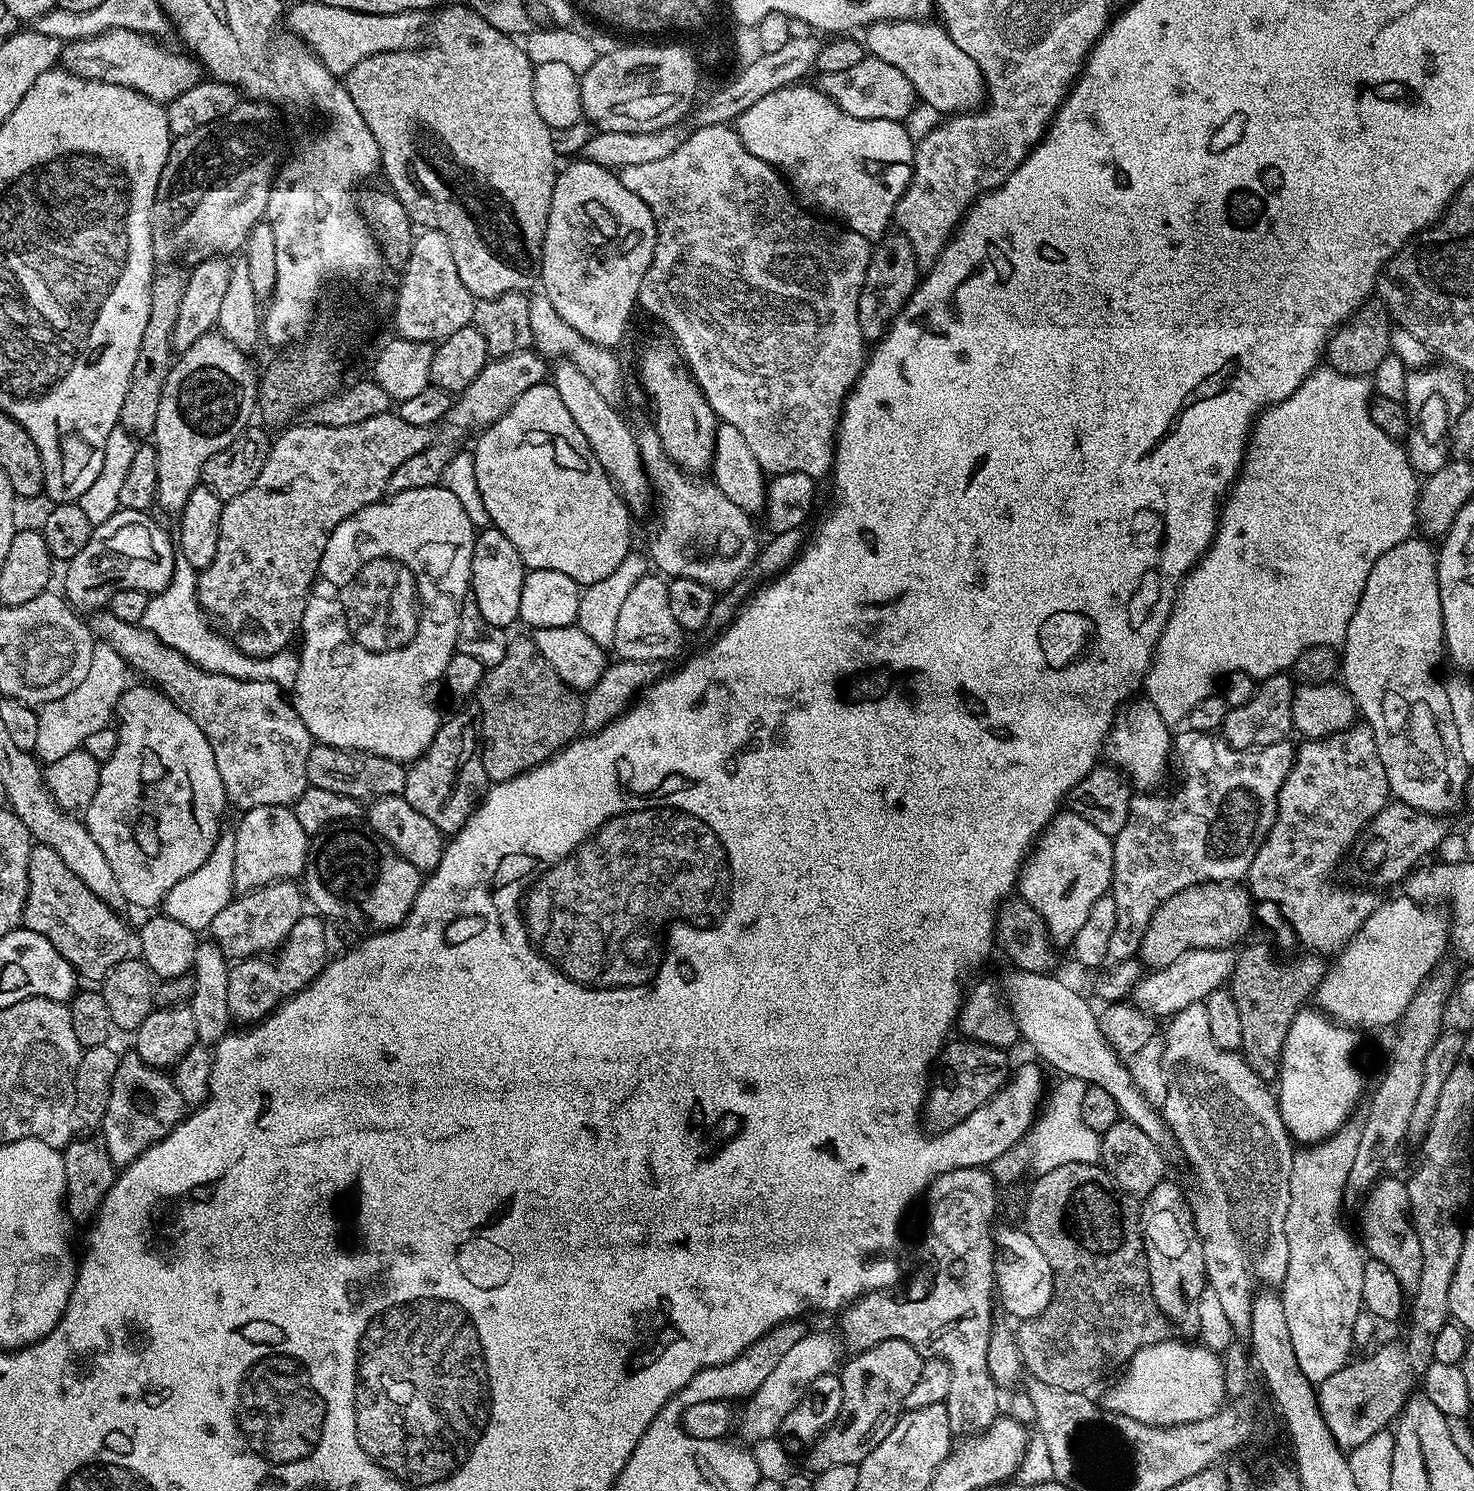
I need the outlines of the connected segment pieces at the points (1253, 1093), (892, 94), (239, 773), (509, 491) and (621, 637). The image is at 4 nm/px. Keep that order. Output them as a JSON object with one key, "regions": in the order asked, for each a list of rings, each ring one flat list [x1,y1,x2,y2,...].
{"regions":[[[1203,1002,1186,1006,1181,1012,1175,1012,1167,1021,1168,1029,1163,1029,1162,1039,1164,1041,1164,1053,1162,1054,1162,1066,1166,1074,1168,1089,1166,1090,1166,1102,1162,1105,1164,1123,1168,1125,1171,1139,1176,1139,1192,1176,1196,1179,1196,1188,1200,1191,1200,1197,1191,1201,1192,1214,1196,1222,1196,1229,1202,1242,1202,1254,1204,1265,1208,1275,1206,1284,1218,1294,1220,1303,1230,1322,1233,1333,1237,1337,1247,1337,1250,1330,1250,1314,1252,1313,1252,1297,1258,1291,1256,1280,1260,1286,1280,1286,1286,1278,1286,1266,1290,1266,1290,1246,1286,1242,1286,1210,1290,1210,1290,1170,1292,1169,1292,1158,1294,1155,1294,1142,1289,1136,1286,1126,1280,1117,1280,1105,1273,1089,1264,1082,1251,1069,1243,1055,1236,1052,1225,1052,1217,1046,1214,1037,1210,1034,1210,1014,1206,1014,1206,1006]],[[866,58,847,70,838,70,838,74,823,74,822,82,824,82,822,91,843,112,863,120,904,122,918,103,918,97,910,78,906,78,906,74,898,70,898,66,890,66,890,62,882,62,875,58]],[[100,610,90,620,93,637,97,641,114,646,118,654,128,663,129,669,141,672,161,692,165,692,206,734,210,742,210,750,214,750,214,762,218,762,218,774,222,778,224,794,229,805,239,810,257,808,258,806,295,805,296,799,310,787,306,778,306,758,310,758,310,750,314,743,310,730,298,718,291,699,274,682,258,682,257,680,239,680,226,674,207,672,192,664,185,656,178,654,170,646,166,646,150,630,141,628,130,622,122,622,122,618,114,618,107,610]],[[551,382,530,386,498,422,483,429,479,436,472,458,482,506,486,506,491,527,502,530,510,538,525,569,558,570,558,574,574,578,576,584,587,586,602,582,633,551,630,509,610,482,606,470,602,470,602,462,594,458,590,442,578,430,574,417,567,412]],[[649,574,643,576,638,583,631,588,630,594,618,613,618,627,614,633,614,652,622,660,662,660,671,661,671,656,676,656,680,652,680,647,684,644,686,633,678,626,678,621,674,619,674,613,670,610,670,594,665,577,660,574]]]}

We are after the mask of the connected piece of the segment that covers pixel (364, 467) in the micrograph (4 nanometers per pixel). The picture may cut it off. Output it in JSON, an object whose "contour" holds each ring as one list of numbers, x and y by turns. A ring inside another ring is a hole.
{"contour":[[392,410,386,414,378,414,374,418,366,418,366,422,358,422,354,426,322,426,307,422,295,424,285,427,281,431,285,432,280,437,277,435,273,439,272,452,266,458,266,466,262,466,262,474,258,474,258,478,254,478,254,486,250,486,250,490,242,490,242,494,230,498,225,503,220,515,218,554,214,554,214,562,210,562,210,566,206,566,196,577,196,593,198,602,204,608,204,613,215,621,219,631,223,632,238,650,242,650,248,656,273,656,285,651,291,645,288,643,292,639,294,639,293,641,297,639,300,623,306,614,308,595,312,592,312,585,316,582,316,573,320,571,322,554,326,550,326,542,332,531,342,521,349,520,354,514,358,514,358,510,377,503,388,492,390,474,394,474,394,470,398,470,398,466,402,466,402,462,406,462,406,458,422,454,434,442,432,428,410,426,410,422,402,422,400,415]]}

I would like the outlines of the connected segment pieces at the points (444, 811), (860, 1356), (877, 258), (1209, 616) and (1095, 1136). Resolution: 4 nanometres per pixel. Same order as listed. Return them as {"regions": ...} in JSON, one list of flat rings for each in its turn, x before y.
{"regions":[[[460,712,449,720,447,717,428,749,411,761,402,795,406,802,410,802,410,806,414,806,414,810,418,810,418,814,430,818,430,822,434,822,440,832,455,834,472,817,489,787,473,713,471,716,468,712]],[[887,1340,878,1342,865,1352,856,1352,853,1360,842,1368,840,1381,844,1387,842,1394,842,1410,838,1418,807,1449,809,1473,830,1470,830,1466,859,1466,894,1430,897,1420,905,1411,906,1394,914,1390,914,1382,918,1382,918,1374,922,1374,925,1357,920,1356,921,1349,910,1342]],[[893,231,873,247,870,266,866,270,866,278,858,294,858,322,860,329,864,331,865,341,879,340,887,332,888,325,904,309,918,283,916,271,918,271,916,255,903,232]],[[1317,366,1308,375,1306,382,1290,394,1282,402,1265,408,1256,417,1252,425,1252,434,1248,437,1248,449,1244,452,1244,462,1240,465,1240,474,1236,483,1228,489,1228,495,1223,497,1222,507,1218,512,1216,536,1208,547,1203,558,1188,571,1180,587,1176,589,1176,599,1168,615,1166,626,1156,643,1156,652,1152,655,1152,665,1148,667,1148,675,1142,685,1146,699,1162,714,1169,726,1187,721,1190,710,1202,702,1202,698,1213,695,1225,676,1231,672,1245,672,1257,678,1273,676,1279,672,1288,672,1292,663,1306,649,1314,646,1343,645,1346,630,1350,626,1350,618,1354,618,1354,610,1362,598,1362,590,1370,578,1370,570,1374,562,1387,548,1398,546,1409,539,1416,528,1416,499,1420,497,1421,477,1412,469,1408,453,1397,441,1390,439,1378,426,1374,426,1374,418,1370,418,1368,405,1374,399,1372,381,1367,376,1342,374,1327,366]],[[1065,1076,1059,1081,1061,1084,1052,1092,1049,1098,1048,1110,1042,1120,1037,1119,1029,1131,1026,1142,1017,1143,1015,1146,1004,1151,995,1162,990,1166,990,1171,997,1185,1012,1184,1024,1171,1027,1170,1028,1164,1033,1168,1033,1173,1039,1174,1049,1172,1058,1166,1067,1164,1094,1164,1100,1160,1100,1138,1101,1133,1090,1130,1086,1122,1082,1119,1082,1094,1086,1094,1089,1085,1082,1082,1082,1078]]]}

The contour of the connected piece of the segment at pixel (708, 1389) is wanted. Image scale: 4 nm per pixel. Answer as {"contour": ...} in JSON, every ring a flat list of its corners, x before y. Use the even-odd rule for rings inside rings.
{"contour":[[803,1323,780,1324,769,1330,761,1340,754,1341,738,1359,731,1360,728,1364,721,1364,718,1368,700,1369,698,1374,694,1374,694,1378,690,1378,687,1386,672,1397,671,1407,683,1410,694,1402,710,1402,711,1400,732,1402,735,1401,735,1396,741,1396,741,1398,751,1396,758,1390,758,1386,762,1386,762,1382,766,1382,770,1370,778,1366,778,1362,786,1355,786,1350,790,1350,790,1346,794,1346,794,1342,798,1342,806,1334,806,1328,800,1324]]}

